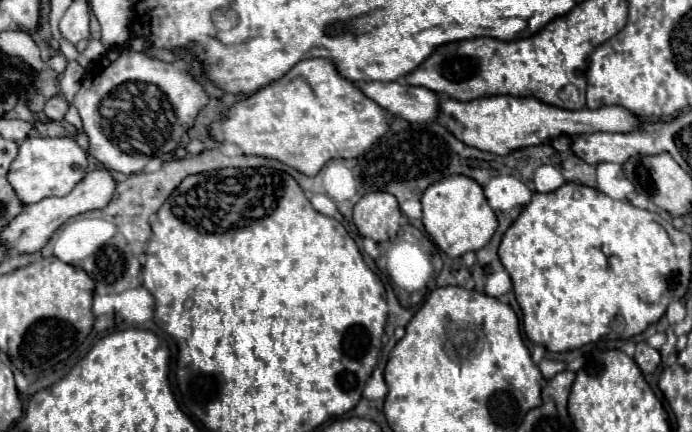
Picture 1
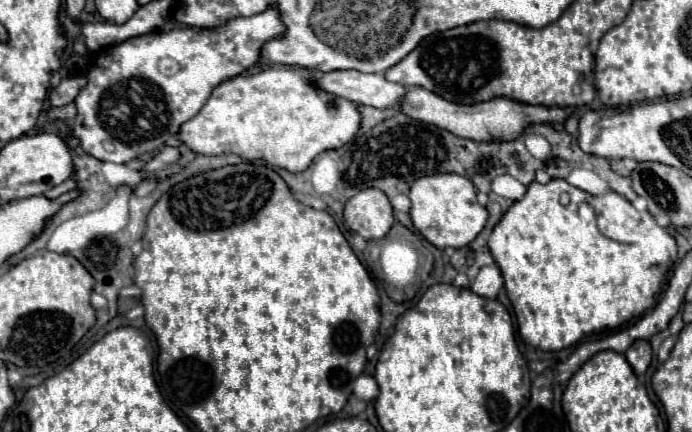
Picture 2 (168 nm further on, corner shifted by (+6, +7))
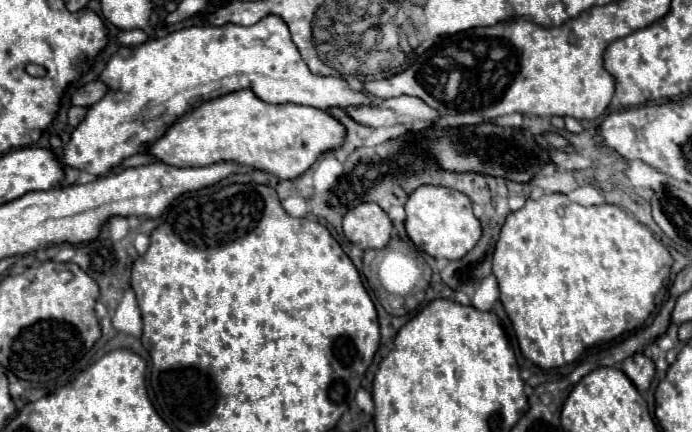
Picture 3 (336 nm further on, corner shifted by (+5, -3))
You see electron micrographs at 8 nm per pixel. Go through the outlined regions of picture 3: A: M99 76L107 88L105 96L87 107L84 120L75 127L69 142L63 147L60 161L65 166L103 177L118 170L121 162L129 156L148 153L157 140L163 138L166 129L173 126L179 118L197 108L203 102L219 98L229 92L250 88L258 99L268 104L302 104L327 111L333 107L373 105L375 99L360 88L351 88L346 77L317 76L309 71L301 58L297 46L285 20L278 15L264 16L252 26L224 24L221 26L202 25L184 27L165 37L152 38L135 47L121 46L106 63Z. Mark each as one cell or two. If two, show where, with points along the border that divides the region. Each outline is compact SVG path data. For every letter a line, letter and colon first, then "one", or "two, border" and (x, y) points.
A: one

